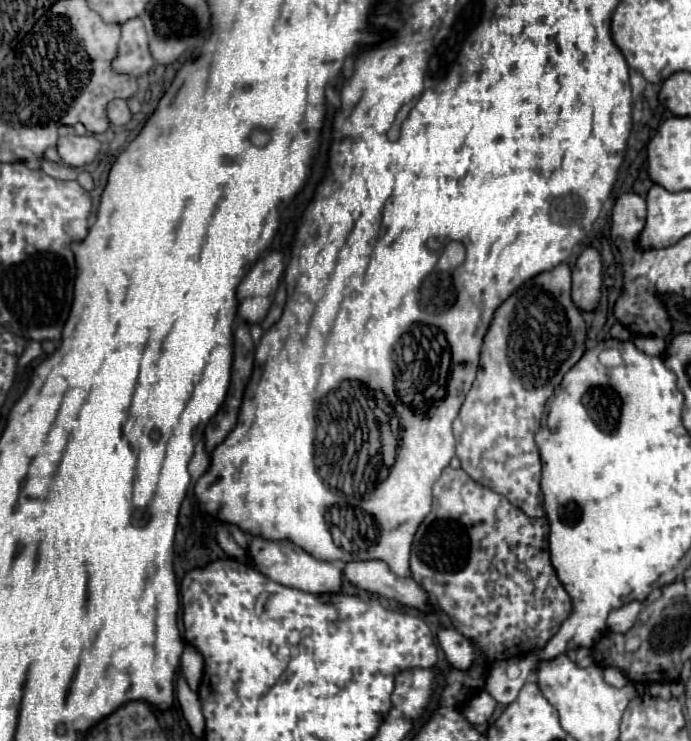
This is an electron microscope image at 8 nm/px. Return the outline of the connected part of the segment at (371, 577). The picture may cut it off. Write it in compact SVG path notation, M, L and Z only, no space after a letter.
M382 560L346 562L344 578L366 592L398 600L404 606L414 606L420 610L426 608L428 594L422 592L422 588L412 578L396 576Z

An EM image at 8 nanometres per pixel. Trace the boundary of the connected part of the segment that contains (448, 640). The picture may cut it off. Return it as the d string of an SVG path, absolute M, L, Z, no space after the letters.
M440 626L438 628L438 642L440 642L440 648L442 648L446 660L456 670L466 672L478 662L478 656L474 654L472 644L460 632Z

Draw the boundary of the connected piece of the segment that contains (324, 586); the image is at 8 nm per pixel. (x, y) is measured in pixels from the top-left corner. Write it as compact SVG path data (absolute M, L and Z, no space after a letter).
M252 538L250 540L250 554L248 558L254 562L254 568L268 576L270 580L298 588L302 592L338 592L342 584L342 564L340 562L324 562L316 560L314 556L306 554L302 548L298 548L292 542L272 542L264 538Z

